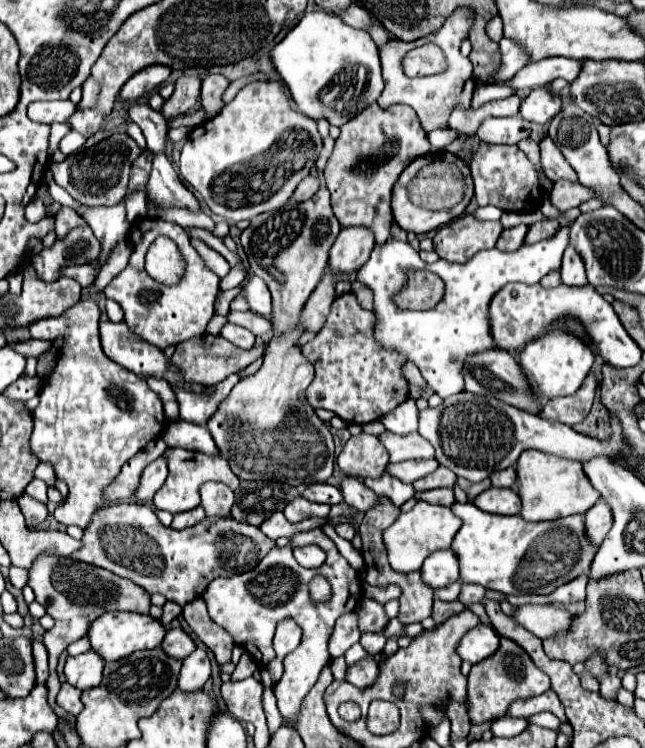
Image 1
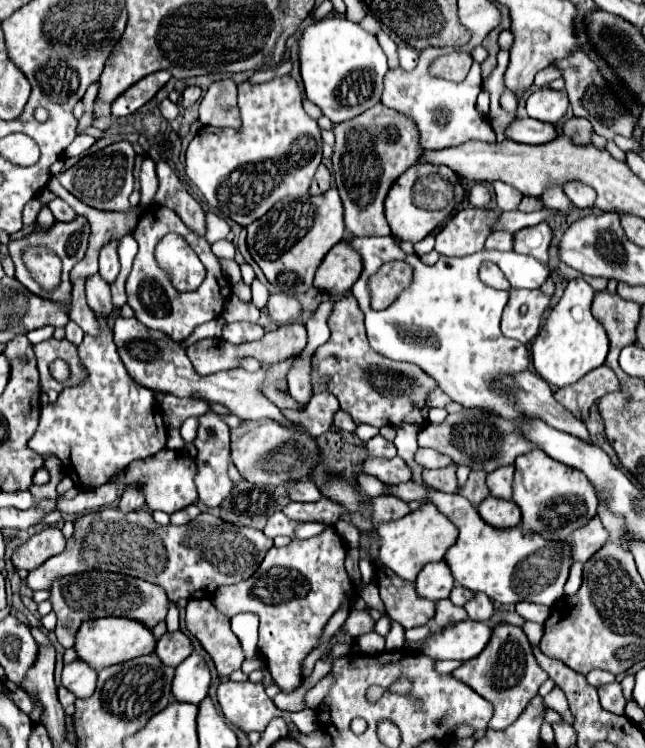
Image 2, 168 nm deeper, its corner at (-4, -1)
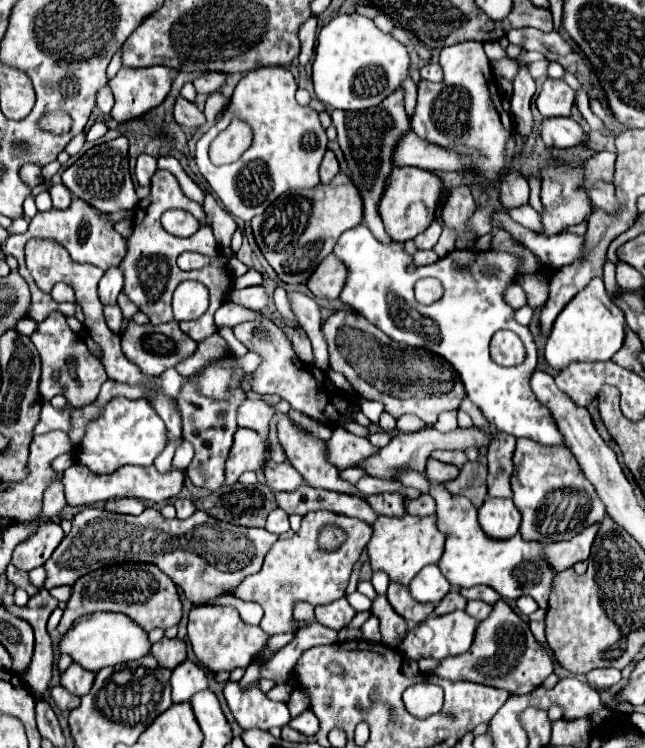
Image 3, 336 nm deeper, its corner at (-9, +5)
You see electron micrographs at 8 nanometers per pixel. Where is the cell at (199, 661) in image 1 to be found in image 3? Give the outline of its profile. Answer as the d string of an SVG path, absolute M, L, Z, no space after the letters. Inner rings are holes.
M185 660L181 666L173 670L171 688L173 688L173 702L191 700L193 694L209 688L205 668L201 664L195 664L193 660Z

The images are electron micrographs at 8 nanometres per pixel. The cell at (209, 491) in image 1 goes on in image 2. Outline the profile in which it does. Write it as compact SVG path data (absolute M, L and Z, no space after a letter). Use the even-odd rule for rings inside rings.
M206 412L202 416L198 416L198 432L194 438L194 446L198 450L196 456L196 490L200 490L200 500L210 506L210 508L218 508L220 502L230 494L232 490L232 480L228 478L228 464L230 464L230 428L228 424L222 420L222 416L214 414L214 412Z

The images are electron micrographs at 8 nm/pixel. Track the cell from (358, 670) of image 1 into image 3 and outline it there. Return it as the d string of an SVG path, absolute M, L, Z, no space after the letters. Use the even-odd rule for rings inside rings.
M295 688L287 706L289 706L291 716L299 716L303 710L309 708L309 696L307 696L307 692L301 690L301 688Z

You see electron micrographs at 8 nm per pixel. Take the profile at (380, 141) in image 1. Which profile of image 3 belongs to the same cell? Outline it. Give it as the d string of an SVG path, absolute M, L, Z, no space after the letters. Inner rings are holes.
M399 88L389 98L381 102L381 108L369 108L365 112L345 112L345 110L333 110L331 112L333 126L339 134L339 146L345 154L349 176L353 184L357 186L361 200L363 200L363 224L373 232L373 236L379 242L391 242L391 236L387 234L383 220L379 216L377 204L385 190L385 180L389 178L393 170L393 152L397 142L405 136L405 132L411 130L409 116L403 108L403 90Z

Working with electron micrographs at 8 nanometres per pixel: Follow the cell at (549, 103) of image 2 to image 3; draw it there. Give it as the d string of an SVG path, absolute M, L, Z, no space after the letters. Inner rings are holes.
M547 78L535 104L543 114L543 118L553 118L553 116L569 116L573 102L575 94L563 80Z

